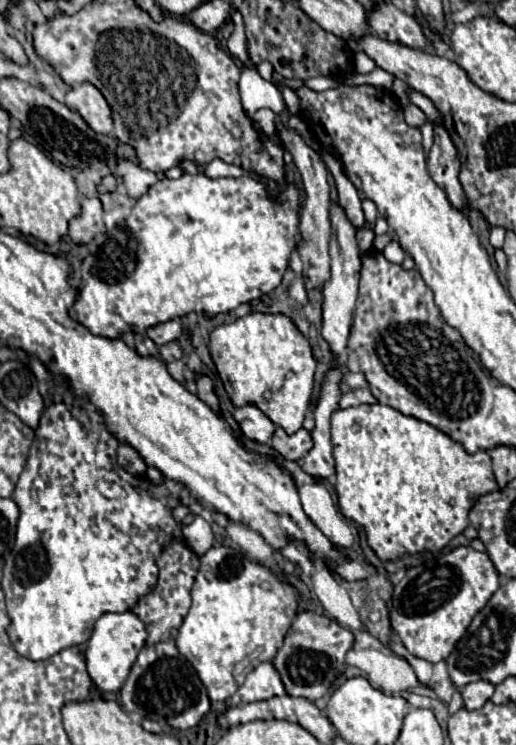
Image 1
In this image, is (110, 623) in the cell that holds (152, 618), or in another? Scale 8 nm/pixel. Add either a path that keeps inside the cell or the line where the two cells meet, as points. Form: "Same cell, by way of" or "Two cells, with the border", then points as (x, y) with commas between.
Two cells, with the border (128, 676), (148, 636), (145, 624), (132, 611)

